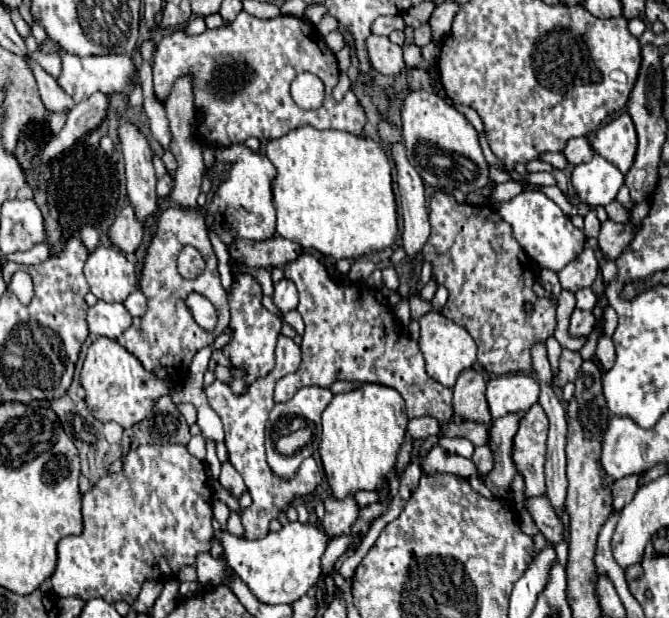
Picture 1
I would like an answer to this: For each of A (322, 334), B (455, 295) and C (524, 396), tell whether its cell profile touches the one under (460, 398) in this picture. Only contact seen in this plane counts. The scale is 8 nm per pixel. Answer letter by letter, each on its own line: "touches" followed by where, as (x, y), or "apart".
A: touches (452, 402)
B: touches (480, 368)
C: touches (487, 401)

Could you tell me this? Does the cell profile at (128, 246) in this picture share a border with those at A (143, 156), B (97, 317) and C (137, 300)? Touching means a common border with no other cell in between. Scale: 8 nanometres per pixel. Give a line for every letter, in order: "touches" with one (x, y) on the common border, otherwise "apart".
A: touches (135, 215)
B: apart
C: apart

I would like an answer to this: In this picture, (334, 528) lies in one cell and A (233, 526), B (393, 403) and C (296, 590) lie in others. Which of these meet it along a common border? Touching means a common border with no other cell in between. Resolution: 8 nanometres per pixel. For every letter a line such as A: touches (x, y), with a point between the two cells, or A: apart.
A: apart
B: touches (338, 498)
C: touches (324, 531)

